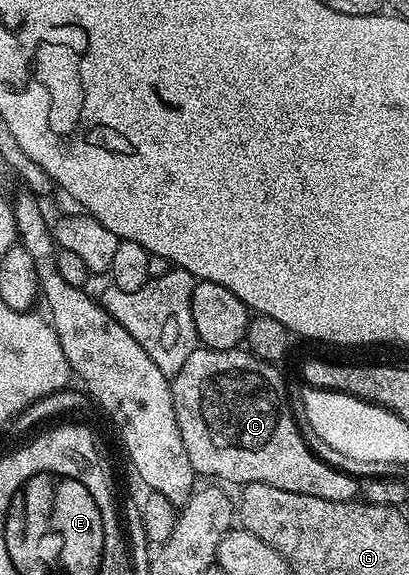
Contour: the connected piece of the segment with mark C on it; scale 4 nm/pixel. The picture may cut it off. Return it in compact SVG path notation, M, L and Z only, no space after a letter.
M195 348L192 356L184 360L180 372L173 375L172 385L174 387L174 407L176 408L176 420L180 428L180 436L184 440L184 448L188 448L188 460L192 460L192 468L195 475L206 477L206 480L223 478L226 482L259 482L268 484L272 488L284 488L284 492L300 492L300 496L316 496L320 500L336 500L337 502L353 502L359 497L360 482L355 475L346 474L343 470L337 470L334 466L329 466L324 460L320 460L308 448L304 436L298 431L298 420L294 417L292 402L286 399L286 382L278 375L277 365L261 362L260 359L251 354L245 348L237 350L207 350L205 348Z

